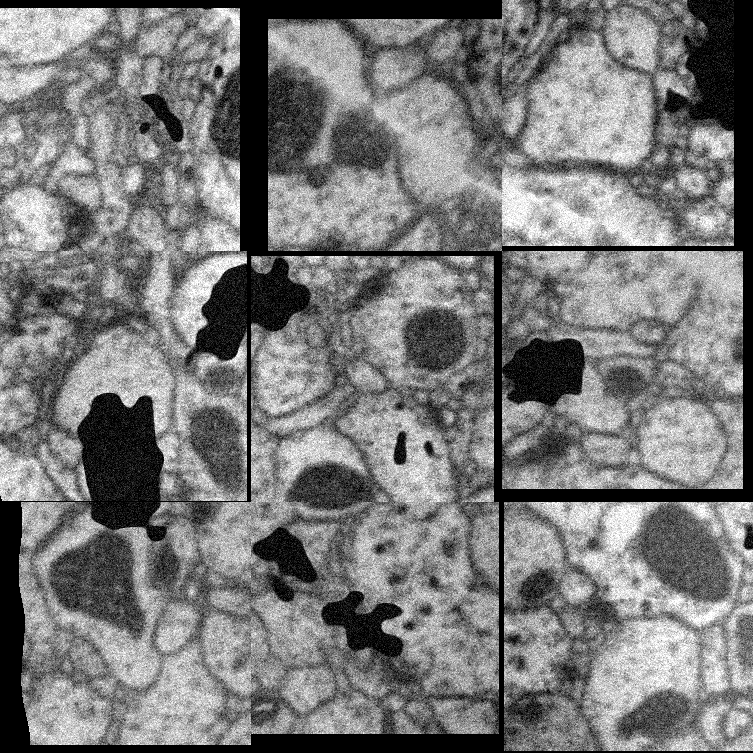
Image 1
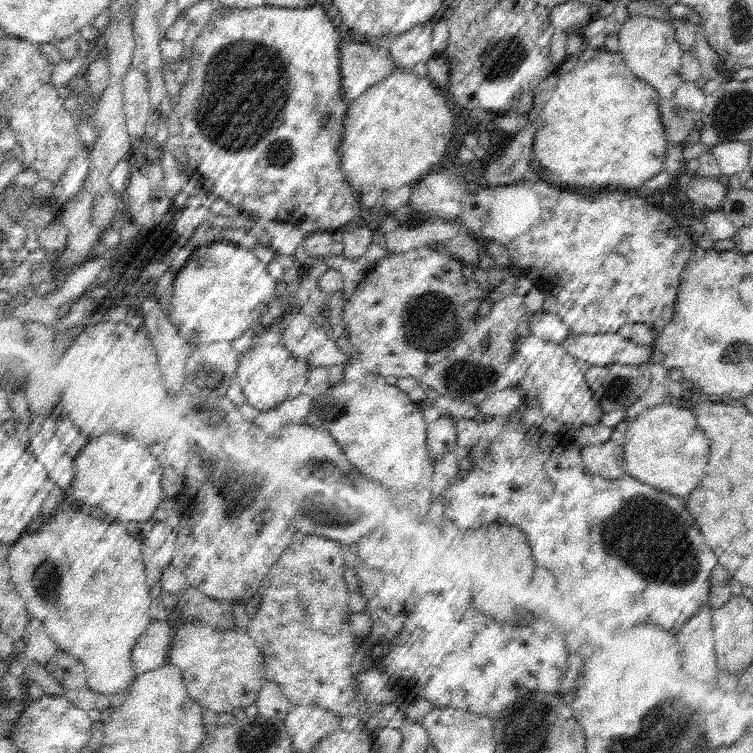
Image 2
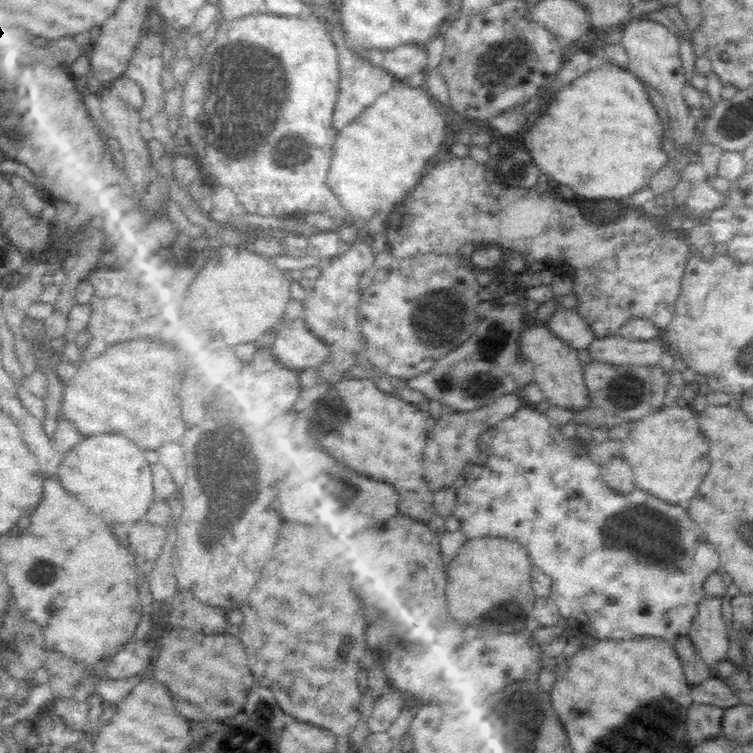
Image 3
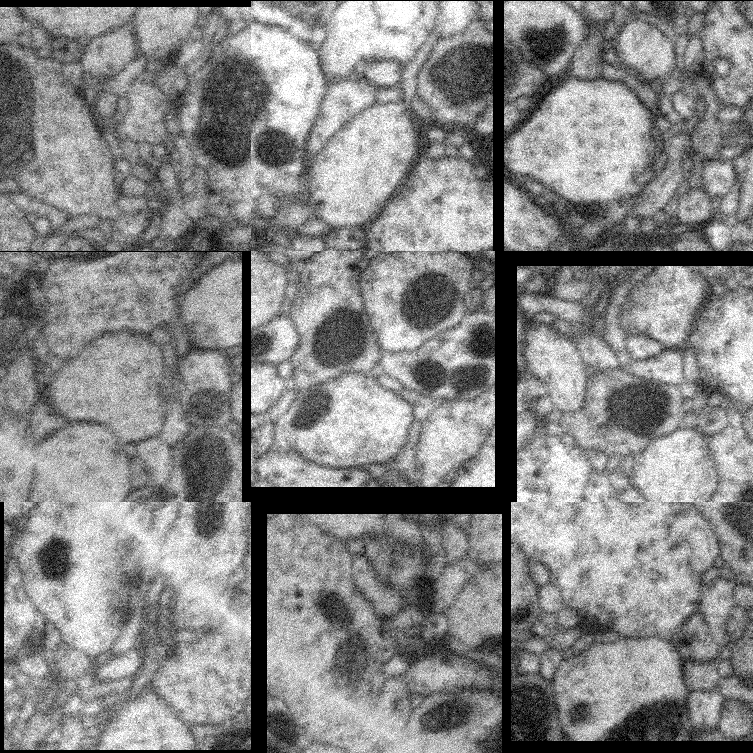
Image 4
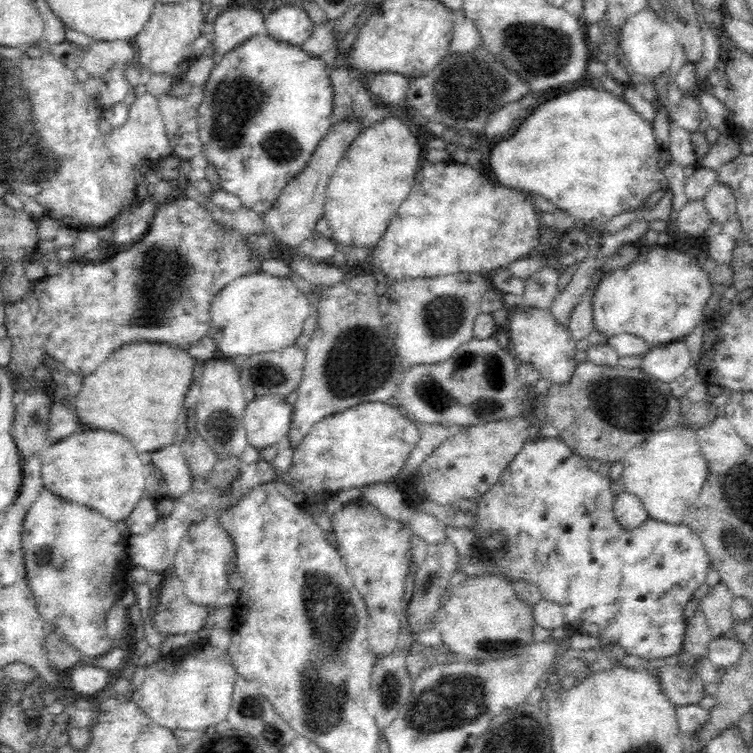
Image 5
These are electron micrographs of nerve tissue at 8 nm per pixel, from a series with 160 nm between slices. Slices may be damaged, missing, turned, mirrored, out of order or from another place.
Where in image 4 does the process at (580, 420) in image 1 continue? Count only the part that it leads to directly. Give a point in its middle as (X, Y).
(553, 359)

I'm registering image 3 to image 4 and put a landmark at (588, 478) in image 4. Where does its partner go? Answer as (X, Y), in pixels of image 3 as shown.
(577, 463)

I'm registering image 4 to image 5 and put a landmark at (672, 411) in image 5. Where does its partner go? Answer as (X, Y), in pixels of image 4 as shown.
(679, 420)

